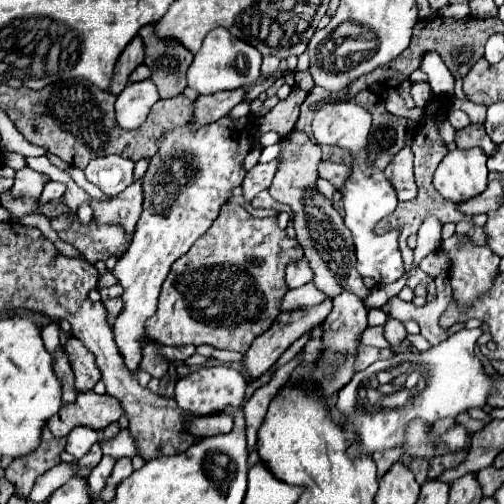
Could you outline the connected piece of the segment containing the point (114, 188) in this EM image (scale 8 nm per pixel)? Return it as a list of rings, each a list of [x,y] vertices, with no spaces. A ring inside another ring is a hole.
[[[107,155],[101,159],[93,159],[83,169],[83,173],[105,195],[113,197],[133,183],[133,167],[135,163],[131,159],[123,159],[119,155]]]

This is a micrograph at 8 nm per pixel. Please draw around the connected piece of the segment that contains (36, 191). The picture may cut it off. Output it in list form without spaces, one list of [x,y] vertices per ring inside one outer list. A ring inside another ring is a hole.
[[[25,167],[25,169],[17,171],[17,175],[15,175],[15,185],[11,187],[11,195],[15,199],[19,199],[19,197],[39,197],[43,187],[47,185],[47,181],[49,181],[49,177],[45,173],[39,173],[35,169]]]

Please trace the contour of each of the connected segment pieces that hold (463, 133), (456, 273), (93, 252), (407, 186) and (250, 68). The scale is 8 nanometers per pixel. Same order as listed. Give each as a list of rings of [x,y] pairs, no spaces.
[[[467,125],[465,129],[457,131],[455,143],[459,149],[469,149],[469,147],[481,147],[487,155],[493,155],[497,151],[497,145],[487,137],[483,127],[475,127],[475,125]]]
[[[455,233],[453,237],[445,239],[441,243],[443,253],[449,257],[449,285],[453,289],[453,301],[463,307],[469,309],[483,293],[487,293],[487,289],[491,289],[497,273],[499,273],[499,257],[487,247],[487,245],[475,245],[469,235],[461,235]]]
[[[75,221],[69,229],[59,231],[59,237],[65,243],[71,243],[73,247],[77,247],[89,263],[105,261],[111,255],[123,255],[131,241],[131,237],[123,227],[119,225],[97,227],[95,221],[89,227],[83,227],[79,221]]]
[[[403,147],[391,163],[385,167],[385,177],[397,189],[399,201],[409,201],[417,195],[417,185],[413,179],[413,153],[409,147]]]
[[[217,27],[205,37],[199,53],[195,55],[195,59],[187,71],[187,83],[199,95],[227,91],[229,87],[235,87],[235,89],[251,87],[261,79],[261,61],[263,61],[263,57],[253,45],[239,41],[227,29]]]

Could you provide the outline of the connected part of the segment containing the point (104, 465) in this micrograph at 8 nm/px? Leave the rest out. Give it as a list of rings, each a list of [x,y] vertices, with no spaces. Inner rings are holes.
[[[103,457],[99,461],[99,465],[91,471],[91,475],[87,477],[87,483],[91,487],[91,493],[93,493],[93,499],[97,499],[101,495],[101,491],[105,489],[107,485],[107,479],[111,477],[111,471],[113,471],[113,465],[115,465],[115,459],[113,457]]]

